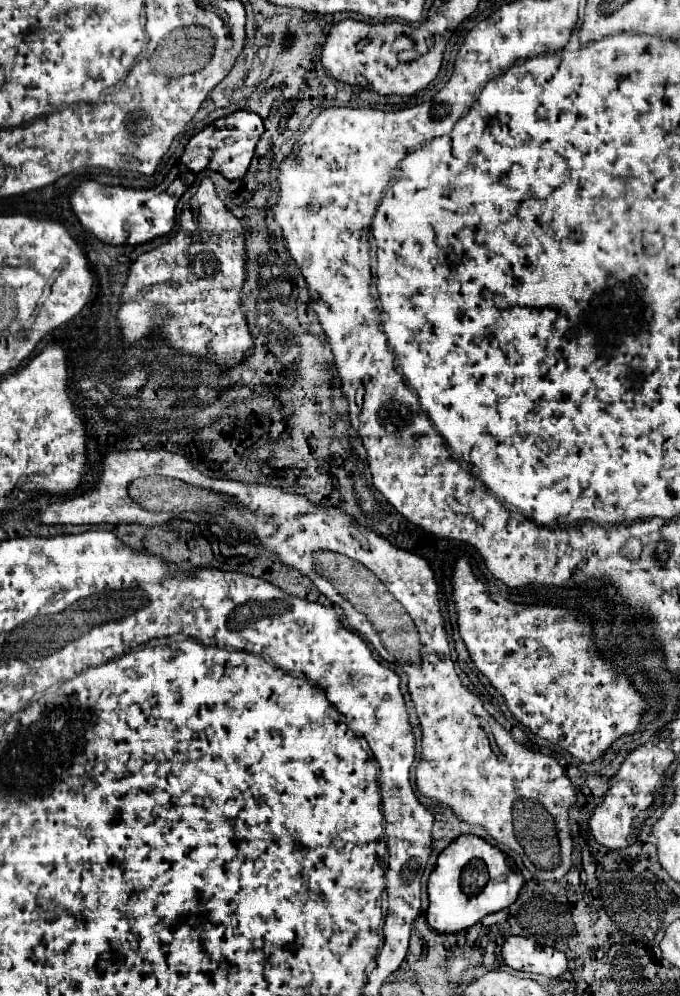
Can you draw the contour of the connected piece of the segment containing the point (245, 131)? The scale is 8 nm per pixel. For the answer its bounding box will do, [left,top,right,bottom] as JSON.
[184,111,264,181]

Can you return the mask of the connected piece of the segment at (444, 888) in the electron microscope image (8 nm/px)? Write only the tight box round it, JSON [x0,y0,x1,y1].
[426,835,524,933]

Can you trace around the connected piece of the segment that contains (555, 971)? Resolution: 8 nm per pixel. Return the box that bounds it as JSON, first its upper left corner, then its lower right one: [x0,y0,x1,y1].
[502,937,566,979]

